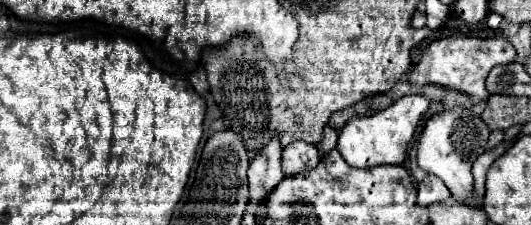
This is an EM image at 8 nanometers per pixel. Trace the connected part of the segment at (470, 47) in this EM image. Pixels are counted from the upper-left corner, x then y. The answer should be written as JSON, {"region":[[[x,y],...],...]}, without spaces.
{"region":[[[497,34],[493,38],[471,38],[471,36],[449,36],[431,42],[425,50],[421,62],[415,66],[409,82],[415,84],[441,84],[469,94],[473,100],[485,100],[489,94],[485,90],[485,78],[489,70],[497,64],[509,64],[515,58],[515,48],[507,42],[507,36]]]}

